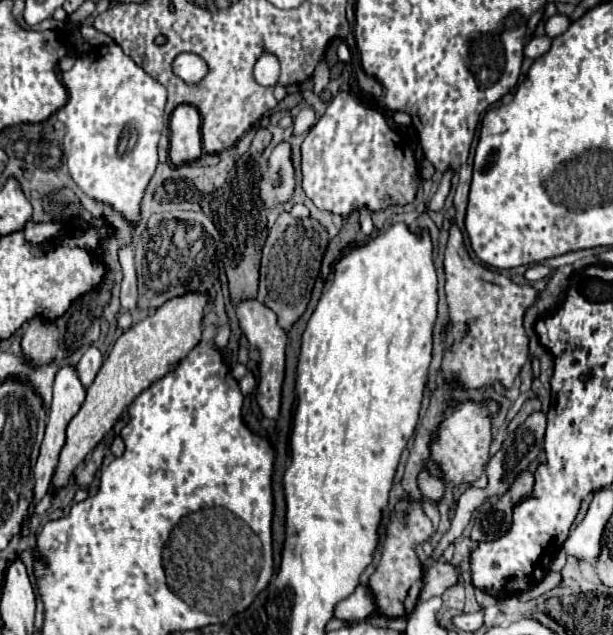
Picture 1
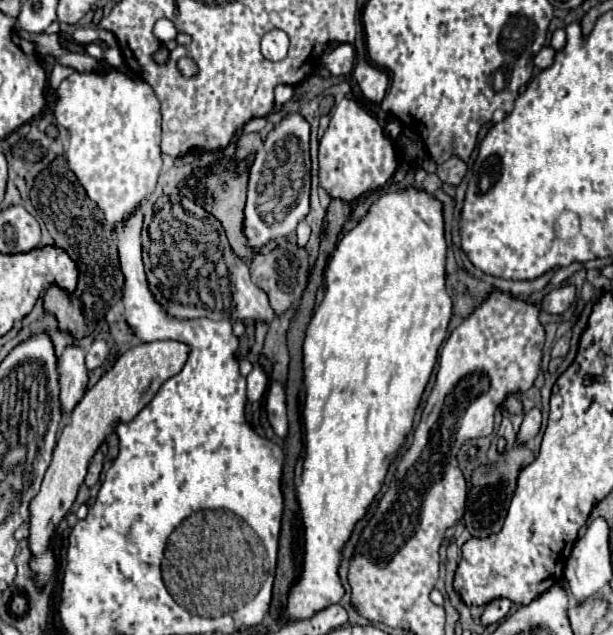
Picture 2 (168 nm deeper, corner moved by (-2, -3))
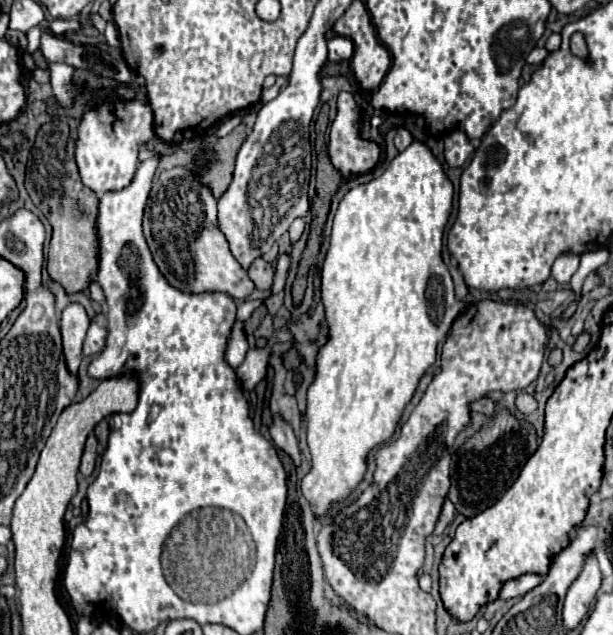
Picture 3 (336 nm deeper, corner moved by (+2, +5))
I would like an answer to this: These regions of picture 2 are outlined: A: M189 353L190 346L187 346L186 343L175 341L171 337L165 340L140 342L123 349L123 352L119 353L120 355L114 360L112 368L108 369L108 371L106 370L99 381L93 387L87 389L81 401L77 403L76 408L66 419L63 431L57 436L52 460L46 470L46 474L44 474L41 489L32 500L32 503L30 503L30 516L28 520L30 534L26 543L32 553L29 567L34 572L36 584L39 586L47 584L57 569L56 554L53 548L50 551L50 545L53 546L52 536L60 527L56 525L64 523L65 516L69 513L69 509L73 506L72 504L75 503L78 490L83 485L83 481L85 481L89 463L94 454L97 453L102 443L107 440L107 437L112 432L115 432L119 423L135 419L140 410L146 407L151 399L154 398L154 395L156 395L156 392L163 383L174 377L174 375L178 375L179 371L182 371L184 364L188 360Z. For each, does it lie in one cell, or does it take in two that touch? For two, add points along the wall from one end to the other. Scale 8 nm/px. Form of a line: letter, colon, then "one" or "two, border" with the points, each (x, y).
A: one

